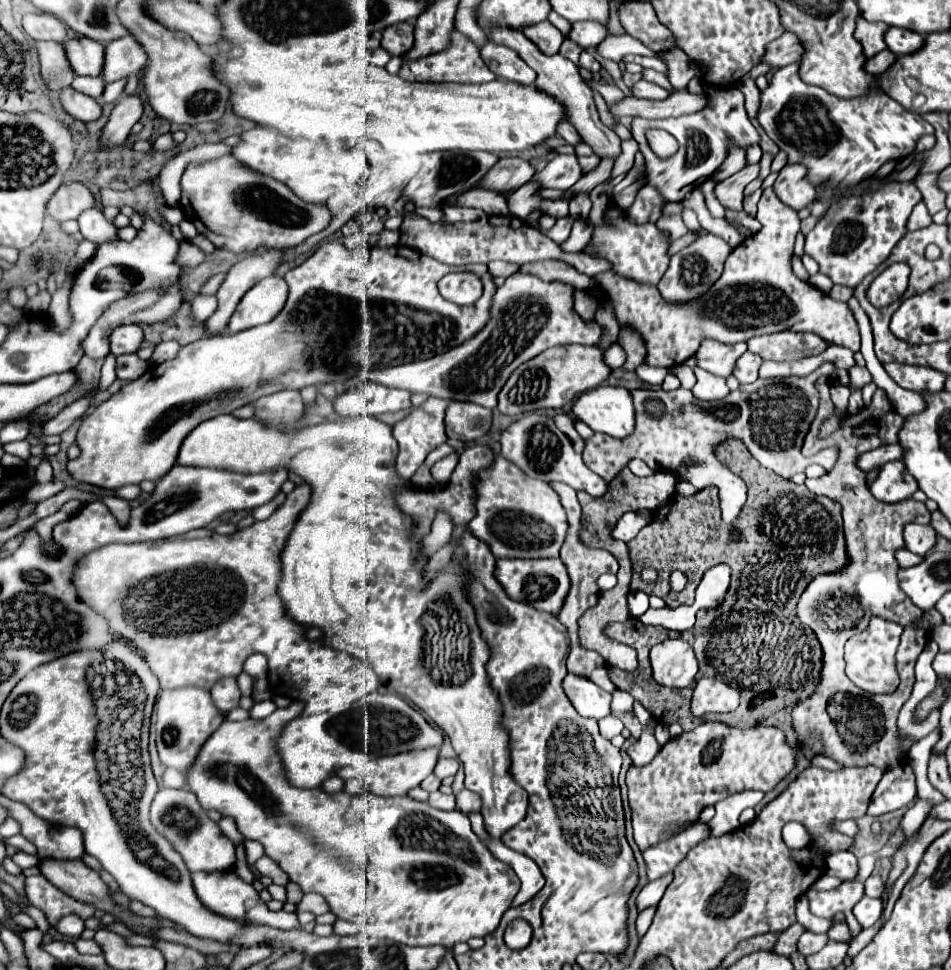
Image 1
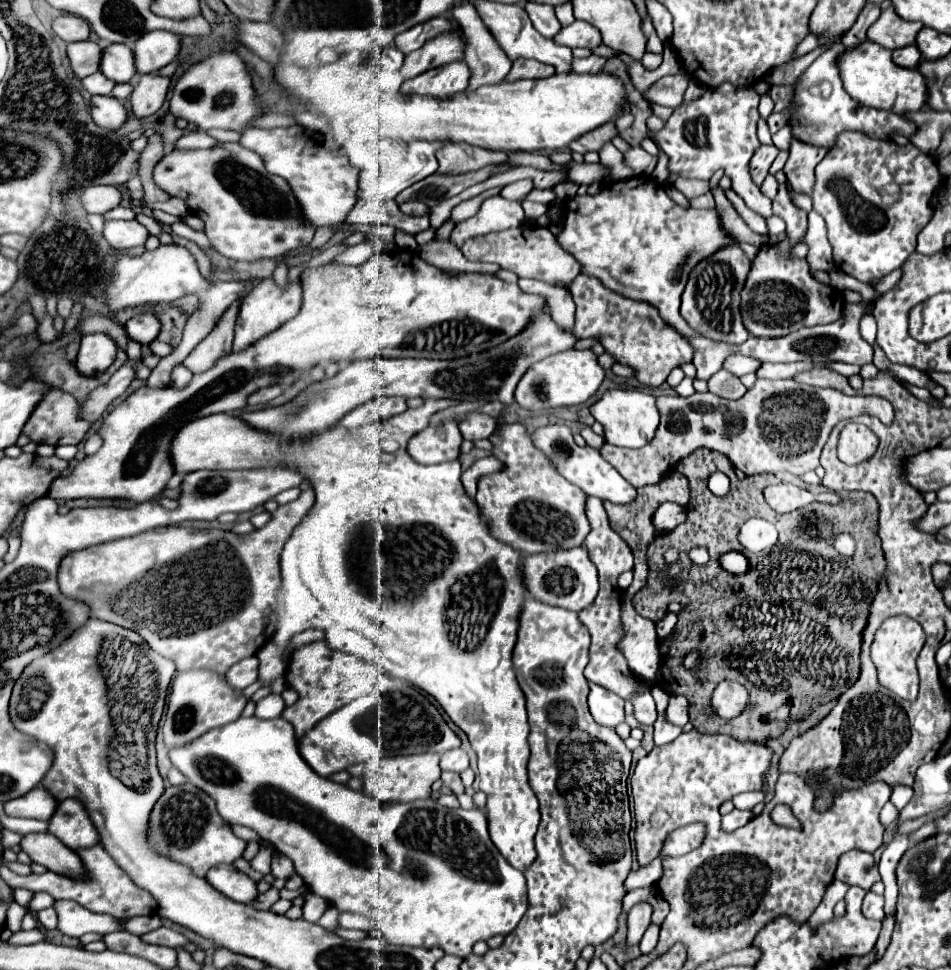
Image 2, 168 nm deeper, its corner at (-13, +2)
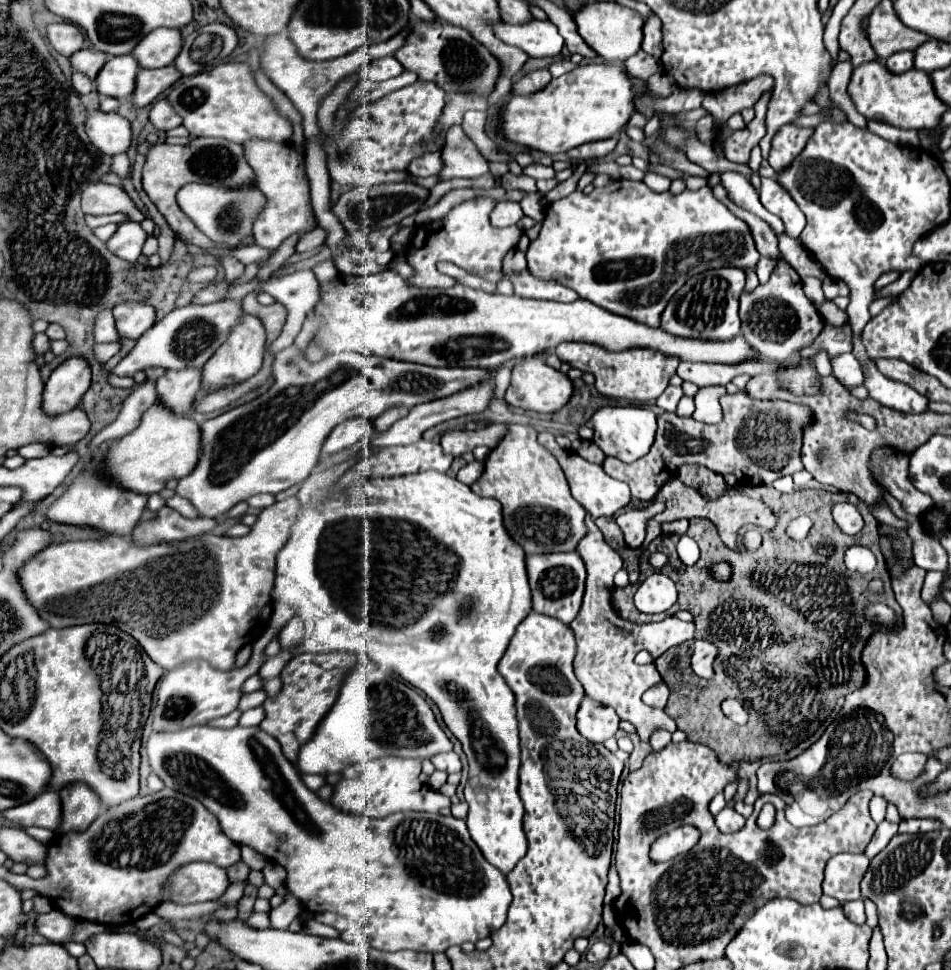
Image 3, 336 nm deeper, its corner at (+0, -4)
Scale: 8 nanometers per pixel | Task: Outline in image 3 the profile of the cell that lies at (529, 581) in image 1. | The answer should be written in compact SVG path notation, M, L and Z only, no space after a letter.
M577 552L565 554L531 554L527 556L527 572L533 594L533 610L545 616L553 616L565 624L569 624L579 608L585 590L585 564Z

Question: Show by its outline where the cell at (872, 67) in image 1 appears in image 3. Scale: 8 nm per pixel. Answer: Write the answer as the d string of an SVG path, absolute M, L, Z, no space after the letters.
M897 52L893 54L891 58L887 58L885 66L895 72L895 74L901 74L901 72L907 72L913 68L913 60L915 60L915 54L913 52Z

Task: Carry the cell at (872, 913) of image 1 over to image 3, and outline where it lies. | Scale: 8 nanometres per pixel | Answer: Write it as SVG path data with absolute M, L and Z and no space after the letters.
M861 898L853 900L853 902L845 902L843 912L853 924L865 924L865 910L863 910L863 900Z

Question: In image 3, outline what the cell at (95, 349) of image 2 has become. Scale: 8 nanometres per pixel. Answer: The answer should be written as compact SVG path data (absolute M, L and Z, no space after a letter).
M79 358L65 360L57 366L51 378L45 382L41 410L47 416L59 416L79 408L83 394L91 384L91 370L87 362L79 362Z

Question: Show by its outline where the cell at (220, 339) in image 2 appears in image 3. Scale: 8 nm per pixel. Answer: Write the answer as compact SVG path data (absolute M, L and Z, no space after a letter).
M167 370L155 384L157 400L173 414L187 416L199 392L199 372L201 370Z

